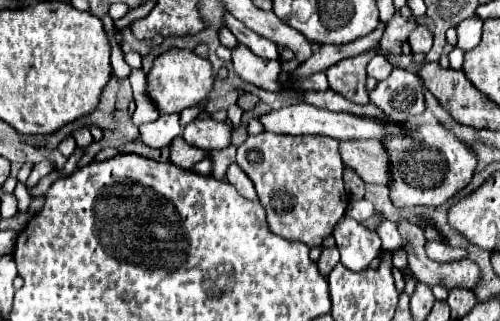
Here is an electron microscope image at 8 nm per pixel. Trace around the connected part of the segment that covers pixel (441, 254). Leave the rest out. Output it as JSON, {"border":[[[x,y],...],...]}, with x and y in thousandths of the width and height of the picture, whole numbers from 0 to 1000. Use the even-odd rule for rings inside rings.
{"border":[[[856,751],[852,794],[864,813],[912,813],[912,807],[924,807],[924,776],[908,776],[884,751]]]}

